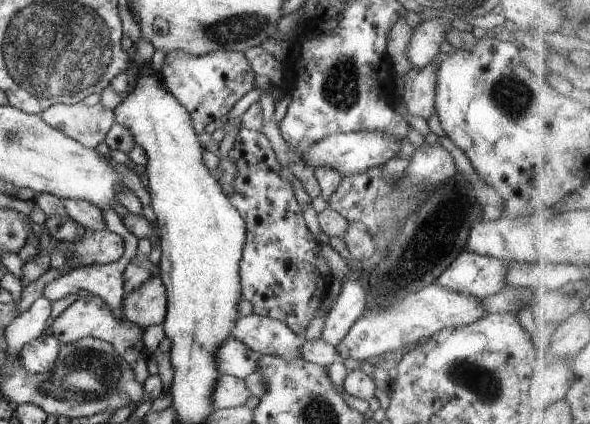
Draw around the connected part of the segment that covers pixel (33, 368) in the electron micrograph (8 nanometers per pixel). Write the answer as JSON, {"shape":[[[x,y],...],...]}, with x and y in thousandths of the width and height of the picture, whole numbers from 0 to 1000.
{"shape":[[[73,788],[36,821],[31,854],[46,877],[73,884],[92,863],[103,811],[90,790]]]}

